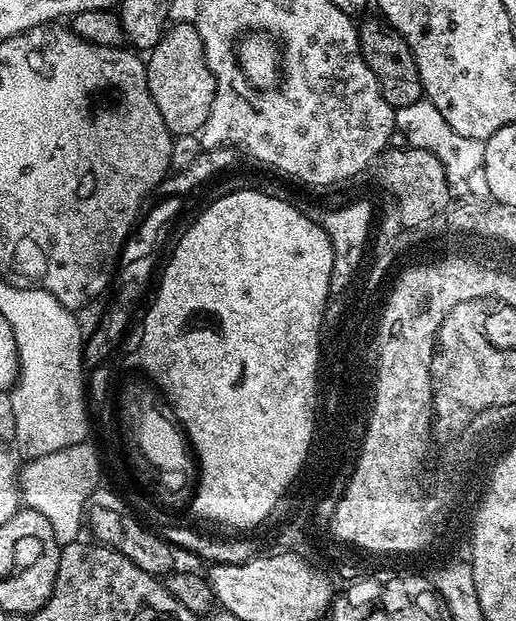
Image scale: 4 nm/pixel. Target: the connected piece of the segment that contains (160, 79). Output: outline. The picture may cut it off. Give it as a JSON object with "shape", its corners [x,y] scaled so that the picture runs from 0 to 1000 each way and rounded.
{"shape":[[[337,35],[322,43],[320,56],[287,84],[281,103],[285,143],[324,201],[329,217],[382,217],[409,182],[421,138],[397,97],[393,60],[368,37]]]}

